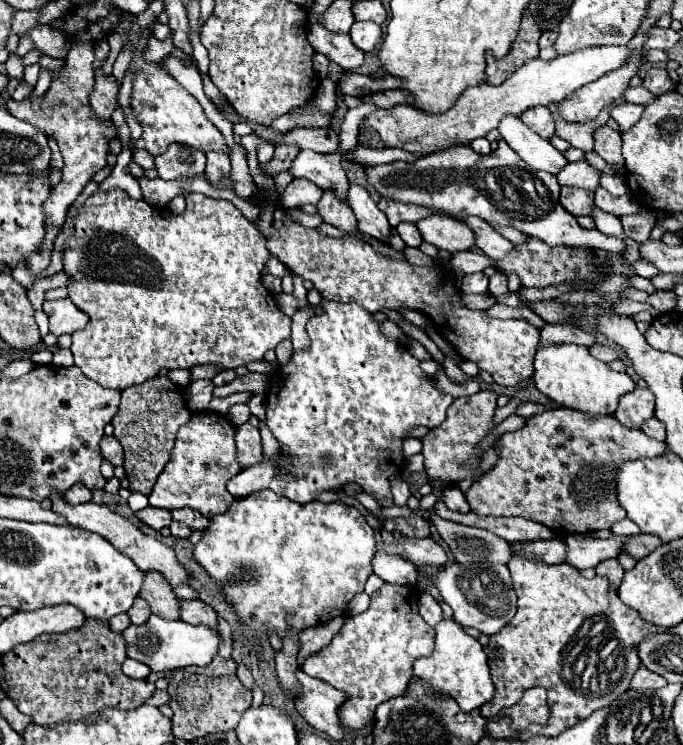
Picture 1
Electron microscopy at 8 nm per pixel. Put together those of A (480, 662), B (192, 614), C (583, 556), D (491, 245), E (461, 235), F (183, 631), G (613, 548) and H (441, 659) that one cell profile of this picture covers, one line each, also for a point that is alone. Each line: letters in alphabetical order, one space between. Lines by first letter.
A H
B
C G
D
E
F

